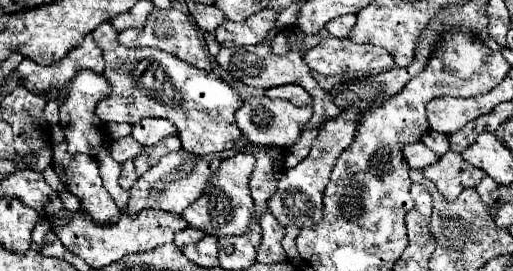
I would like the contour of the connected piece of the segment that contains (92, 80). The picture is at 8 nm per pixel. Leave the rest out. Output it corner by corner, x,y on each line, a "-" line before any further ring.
79,70
63,88
67,88
67,96
63,100
59,100
59,126
63,128
65,132
65,138
67,138
67,152
69,154
89,154
89,156
95,156
97,164
99,164
99,170
101,170
101,178
103,178
103,186
107,188
107,192
111,194
111,198
115,200
117,208
125,208
127,206
127,200
129,200
129,192
123,190
119,184
117,184
117,178
119,178
119,172
121,172
121,164
115,162
109,154
109,146
111,140
109,138
109,132
107,128
103,126
103,122
99,118
95,118
95,102
99,102
99,98
105,98
111,90
109,82
105,80
103,74
97,74
95,70

